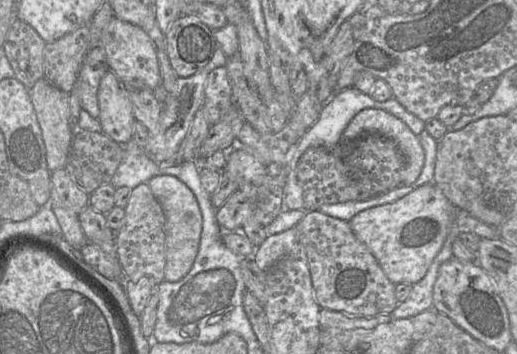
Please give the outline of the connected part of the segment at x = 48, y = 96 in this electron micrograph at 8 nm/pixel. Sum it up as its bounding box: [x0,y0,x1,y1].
[29,77,74,170]

